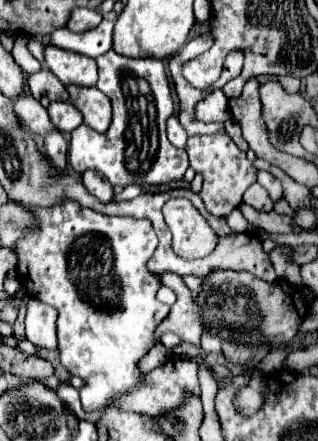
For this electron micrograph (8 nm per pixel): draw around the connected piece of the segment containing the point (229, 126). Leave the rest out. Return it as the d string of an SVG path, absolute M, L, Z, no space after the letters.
M227 120L224 123L224 129L240 149L247 151L249 146L243 139L240 126L236 122L233 120Z

